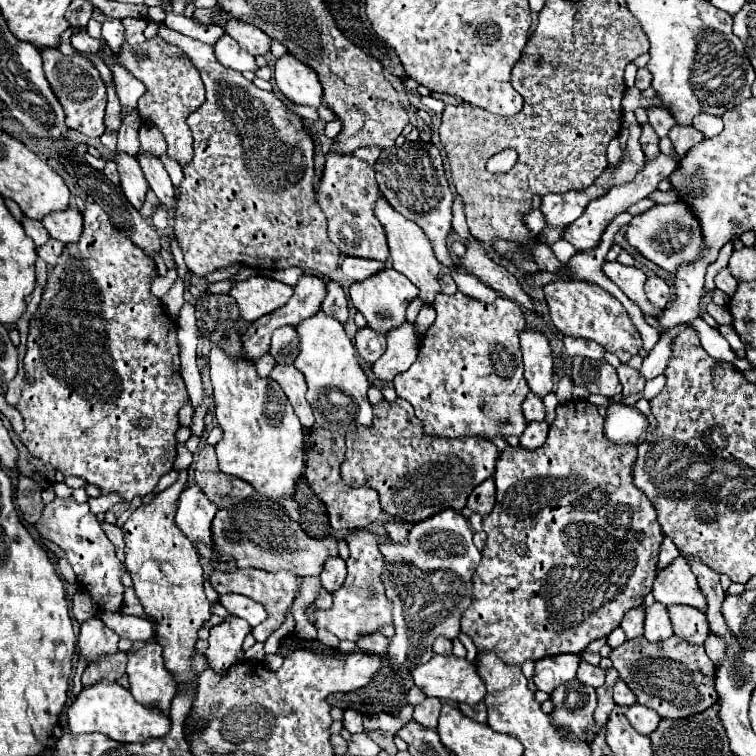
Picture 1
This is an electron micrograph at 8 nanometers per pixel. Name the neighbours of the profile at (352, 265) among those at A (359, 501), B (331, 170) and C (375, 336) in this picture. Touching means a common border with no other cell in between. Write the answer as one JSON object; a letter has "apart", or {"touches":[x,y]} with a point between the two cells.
{"A":"apart","B":{"touches":[366,258]},"C":"apart"}

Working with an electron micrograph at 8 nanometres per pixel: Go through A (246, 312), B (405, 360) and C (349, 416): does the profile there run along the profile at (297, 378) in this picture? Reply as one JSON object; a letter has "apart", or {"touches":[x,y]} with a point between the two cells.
{"A":"apart","B":"apart","C":{"touches":[306,392]}}

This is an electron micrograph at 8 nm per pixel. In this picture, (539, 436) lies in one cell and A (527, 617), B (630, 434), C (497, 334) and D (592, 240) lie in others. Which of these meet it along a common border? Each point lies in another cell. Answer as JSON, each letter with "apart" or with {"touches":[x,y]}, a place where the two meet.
{"A":{"touches":[538,446]},"B":"apart","C":{"touches":[524,430]},"D":"apart"}

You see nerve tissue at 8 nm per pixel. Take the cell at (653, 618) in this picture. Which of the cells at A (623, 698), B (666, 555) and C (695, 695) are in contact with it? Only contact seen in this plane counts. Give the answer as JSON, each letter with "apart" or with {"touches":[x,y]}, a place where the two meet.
{"A":"apart","B":"apart","C":{"touches":[657,641]}}

